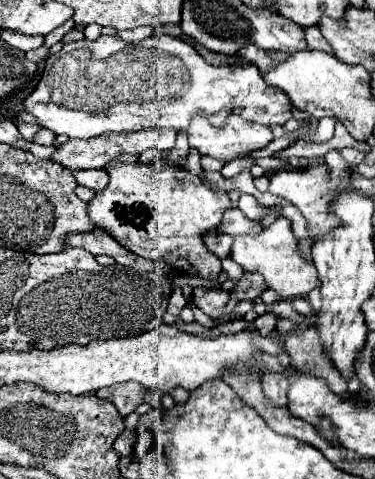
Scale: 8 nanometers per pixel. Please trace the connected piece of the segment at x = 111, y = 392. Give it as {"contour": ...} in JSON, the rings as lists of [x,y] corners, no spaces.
{"contour":[[[122,383],[122,385],[104,387],[96,395],[100,399],[110,401],[120,411],[120,415],[126,417],[144,401],[144,387],[140,387],[136,383]]]}

